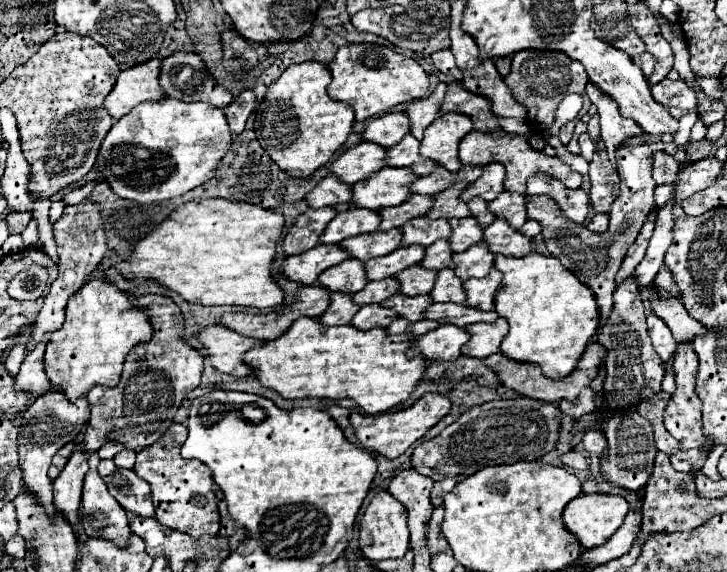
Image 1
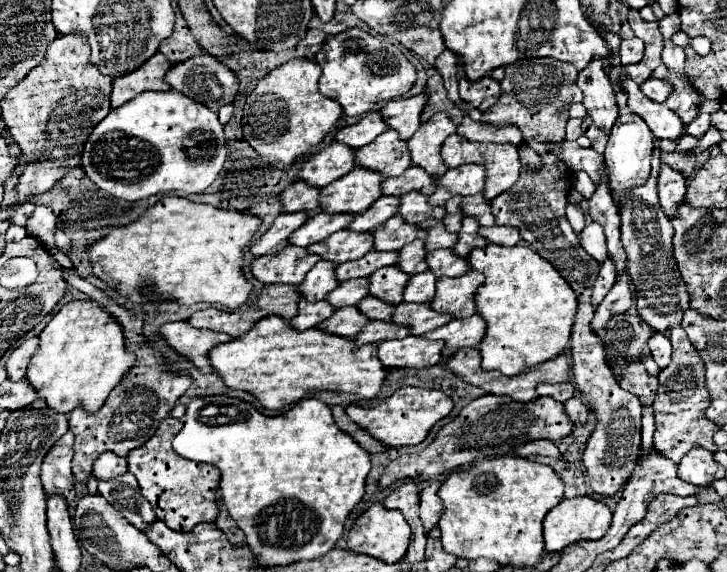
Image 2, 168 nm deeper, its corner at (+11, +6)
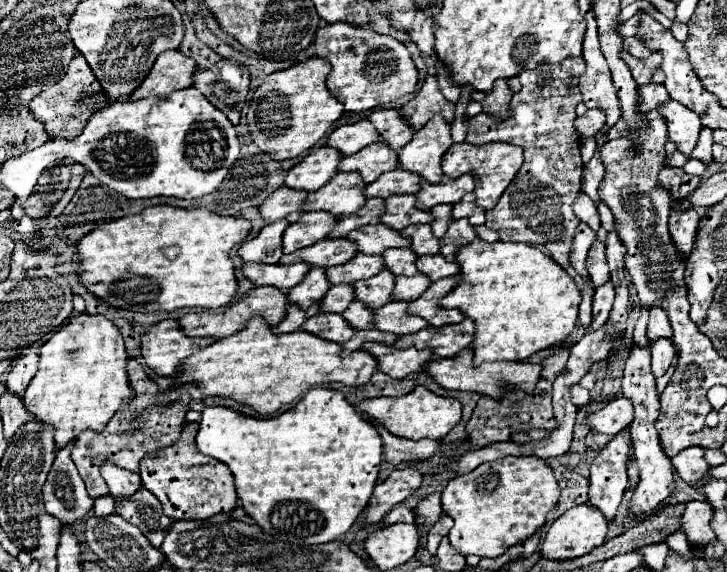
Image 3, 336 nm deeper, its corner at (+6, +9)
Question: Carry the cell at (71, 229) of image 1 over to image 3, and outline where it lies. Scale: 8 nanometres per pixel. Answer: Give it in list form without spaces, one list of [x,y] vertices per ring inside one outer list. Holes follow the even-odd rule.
[[[29,352],[27,356],[13,360],[11,372],[7,374],[7,382],[5,382],[7,392],[21,396],[37,372],[37,362],[39,362],[39,354],[35,352]]]

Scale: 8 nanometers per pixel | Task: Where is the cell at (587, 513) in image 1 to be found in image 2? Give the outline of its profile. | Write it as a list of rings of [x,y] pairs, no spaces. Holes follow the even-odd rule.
[[[582,495],[582,497],[572,497],[572,499],[562,499],[544,519],[544,541],[546,541],[546,551],[556,553],[558,549],[564,549],[566,545],[584,541],[584,539],[600,539],[606,535],[610,529],[612,521],[612,511],[608,505]]]

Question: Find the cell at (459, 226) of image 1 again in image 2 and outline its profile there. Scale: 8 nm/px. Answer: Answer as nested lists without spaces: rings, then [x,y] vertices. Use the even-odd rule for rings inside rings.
[[[428,219],[424,223],[420,223],[420,227],[428,229],[428,237],[426,237],[426,249],[434,251],[434,249],[452,249],[456,245],[456,233],[448,233],[444,223],[440,219]]]

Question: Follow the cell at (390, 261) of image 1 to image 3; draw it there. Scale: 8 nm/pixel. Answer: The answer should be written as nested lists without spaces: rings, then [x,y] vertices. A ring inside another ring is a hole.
[[[357,254],[349,262],[341,266],[331,266],[327,272],[329,284],[355,284],[359,280],[365,280],[369,276],[375,276],[381,272],[381,258],[379,256],[369,256],[369,254]]]

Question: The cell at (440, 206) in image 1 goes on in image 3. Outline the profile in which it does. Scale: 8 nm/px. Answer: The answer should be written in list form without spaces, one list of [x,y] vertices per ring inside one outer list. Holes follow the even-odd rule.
[[[403,194],[403,196],[389,196],[385,200],[385,214],[379,218],[381,224],[393,228],[393,230],[403,230],[411,224],[429,224],[433,216],[425,210],[415,208],[415,196]]]

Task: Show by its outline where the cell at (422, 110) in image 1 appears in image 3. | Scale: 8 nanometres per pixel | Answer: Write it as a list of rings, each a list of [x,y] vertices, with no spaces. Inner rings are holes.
[[[397,108],[373,110],[369,114],[369,122],[373,122],[375,130],[379,132],[379,138],[385,144],[393,146],[393,150],[403,148],[413,136],[413,128],[405,122],[405,118],[399,114]]]

